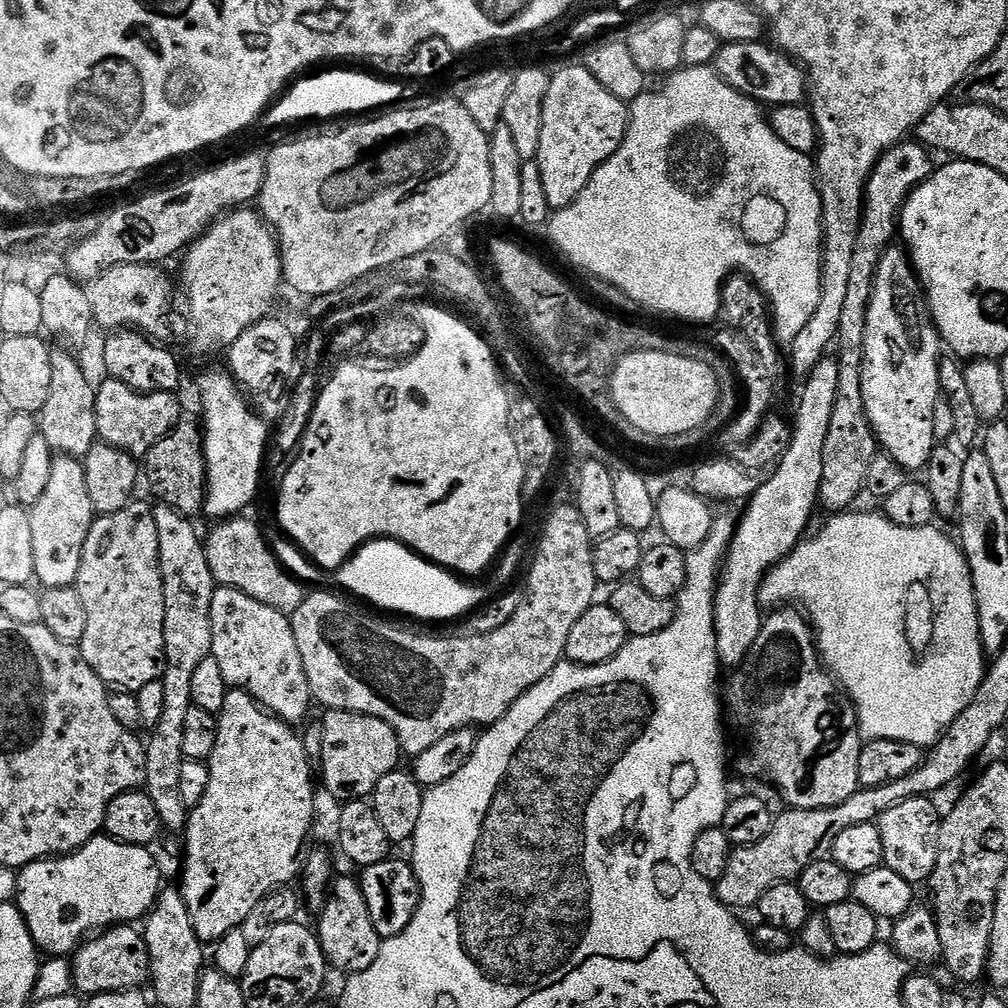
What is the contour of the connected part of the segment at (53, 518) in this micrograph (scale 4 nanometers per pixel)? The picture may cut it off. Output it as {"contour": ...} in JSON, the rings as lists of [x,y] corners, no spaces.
{"contour":[[[57,455],[50,466],[50,483],[42,498],[30,508],[30,535],[34,537],[35,579],[41,580],[44,588],[71,588],[78,578],[82,562],[82,550],[92,529],[94,513],[90,502],[90,490],[86,490],[86,470],[83,463],[73,456]]]}

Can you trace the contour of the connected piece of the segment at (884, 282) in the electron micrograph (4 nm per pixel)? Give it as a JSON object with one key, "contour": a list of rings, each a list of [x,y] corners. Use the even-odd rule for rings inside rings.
{"contour":[[[889,246],[885,248],[874,278],[874,294],[870,298],[870,310],[866,316],[864,361],[860,367],[860,373],[862,374],[862,402],[866,402],[866,418],[870,422],[872,433],[876,435],[877,445],[883,452],[890,454],[890,458],[894,458],[894,462],[898,462],[898,466],[902,466],[905,472],[916,474],[924,469],[930,454],[938,446],[938,441],[934,434],[934,402],[942,399],[940,379],[938,378],[938,366],[942,359],[942,341],[936,329],[936,323],[932,320],[932,314],[928,310],[928,302],[924,295],[924,288],[920,284],[920,277],[917,276],[915,268],[912,267],[912,258],[903,247],[896,247]]]}

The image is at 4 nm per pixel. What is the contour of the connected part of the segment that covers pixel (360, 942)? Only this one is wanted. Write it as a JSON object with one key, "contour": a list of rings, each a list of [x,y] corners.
{"contour":[[[337,875],[333,879],[332,887],[328,894],[328,901],[319,909],[320,928],[318,935],[324,957],[329,965],[343,974],[364,972],[374,966],[374,958],[378,958],[381,938],[378,930],[374,930],[374,922],[370,922],[370,910],[366,908],[366,898],[362,894],[359,879],[353,876]]]}

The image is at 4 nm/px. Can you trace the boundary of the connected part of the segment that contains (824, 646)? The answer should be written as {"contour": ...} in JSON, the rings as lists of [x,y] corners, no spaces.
{"contour":[[[845,510],[829,515],[824,529],[817,536],[809,535],[801,540],[800,545],[765,576],[764,585],[760,588],[760,602],[764,606],[799,605],[803,609],[814,629],[816,646],[820,649],[820,658],[825,668],[832,673],[837,685],[848,693],[856,705],[858,726],[865,741],[897,740],[931,746],[952,725],[954,718],[958,718],[958,714],[962,714],[962,710],[972,704],[986,671],[986,653],[980,641],[978,606],[968,559],[965,558],[959,543],[953,537],[951,540],[950,537],[943,536],[938,530],[939,527],[906,530],[902,526],[894,526],[894,522],[890,522],[882,514],[876,513],[875,516],[872,512],[856,511]]]}

